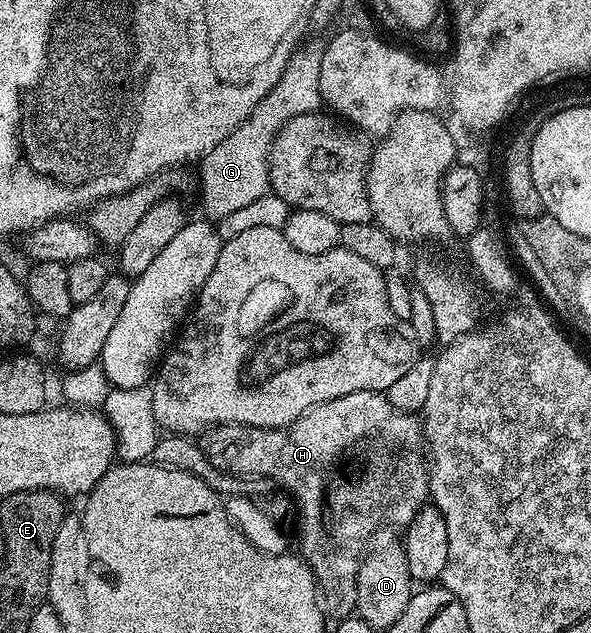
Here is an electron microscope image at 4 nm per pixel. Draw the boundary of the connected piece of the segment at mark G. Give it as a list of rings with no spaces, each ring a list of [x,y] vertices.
[[[311,44],[308,48],[300,47],[295,55],[287,61],[287,68],[281,74],[277,86],[261,98],[261,102],[209,154],[205,154],[199,168],[199,180],[203,183],[203,212],[202,215],[212,222],[229,218],[236,210],[250,206],[256,198],[271,192],[269,166],[271,165],[271,147],[277,134],[289,122],[289,118],[297,118],[301,114],[320,111],[323,99],[319,93],[321,86],[321,58],[323,48]]]

